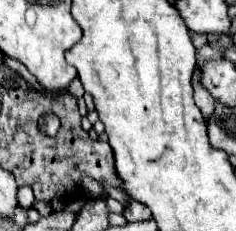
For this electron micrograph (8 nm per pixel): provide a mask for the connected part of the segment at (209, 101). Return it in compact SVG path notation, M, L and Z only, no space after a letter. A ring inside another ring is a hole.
M196 74L192 78L192 84L194 84L194 100L196 100L196 106L200 108L204 120L208 120L212 116L212 110L214 110L214 98L212 98L212 94L208 94L208 90L204 90L200 86L200 82L196 80Z

